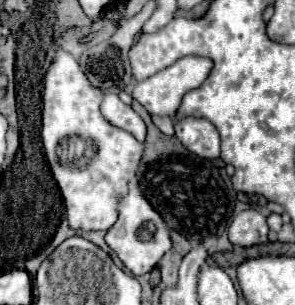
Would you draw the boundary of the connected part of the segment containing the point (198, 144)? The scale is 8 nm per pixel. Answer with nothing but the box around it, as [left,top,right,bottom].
[176,118,220,158]

